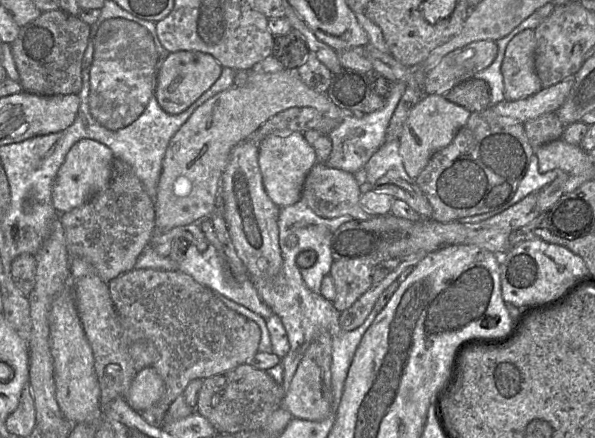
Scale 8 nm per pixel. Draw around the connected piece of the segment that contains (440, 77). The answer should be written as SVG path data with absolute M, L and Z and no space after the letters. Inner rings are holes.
M492 40L475 41L453 50L425 73L425 94L444 96L456 85L490 66L497 51L496 42Z

